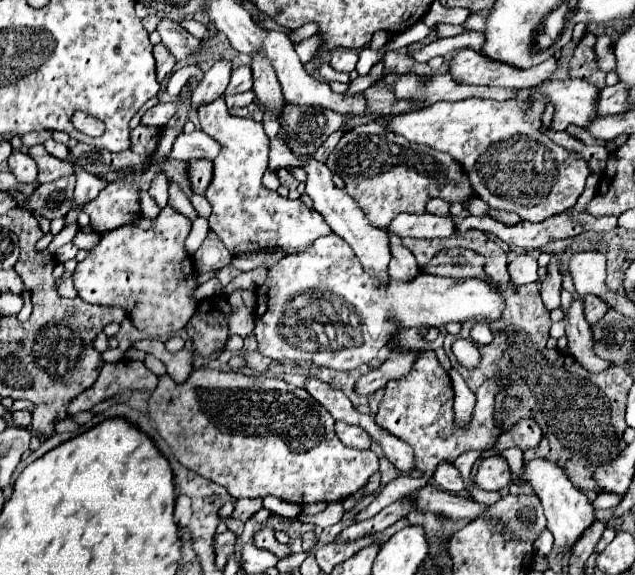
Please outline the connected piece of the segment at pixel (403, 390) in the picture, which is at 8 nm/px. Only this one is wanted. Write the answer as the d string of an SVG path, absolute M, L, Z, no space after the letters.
M425 351L413 363L413 369L399 379L393 379L385 385L383 401L375 415L375 423L387 429L389 433L401 437L415 451L417 469L425 475L433 475L441 461L453 463L461 453L467 451L487 451L495 445L497 437L503 433L495 421L495 397L509 387L507 375L489 377L475 391L475 409L467 427L455 423L453 413L453 387L445 369L439 365L435 351Z

